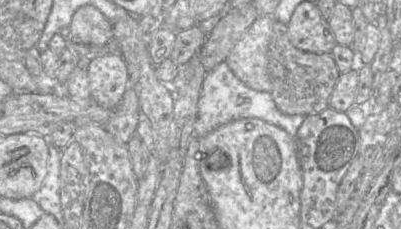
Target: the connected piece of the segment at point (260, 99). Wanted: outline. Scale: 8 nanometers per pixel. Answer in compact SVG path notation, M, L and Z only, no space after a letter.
M226 62L219 63L206 73L198 100L198 113L194 123L194 135L204 137L231 121L244 118L259 118L286 131L295 139L306 116L286 115L278 110L270 92L256 91L247 87L230 70Z

